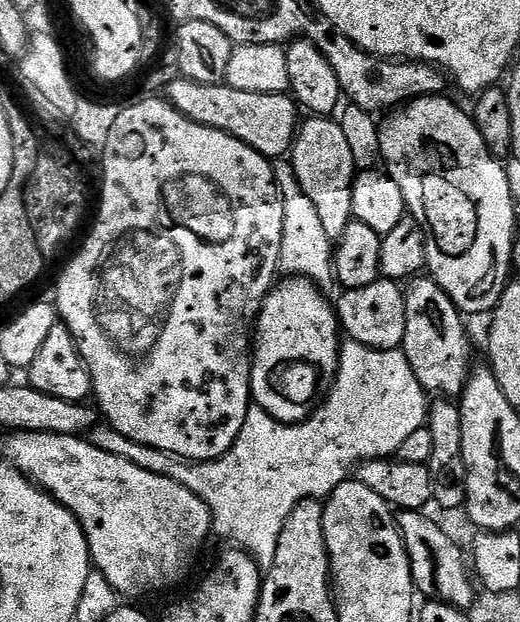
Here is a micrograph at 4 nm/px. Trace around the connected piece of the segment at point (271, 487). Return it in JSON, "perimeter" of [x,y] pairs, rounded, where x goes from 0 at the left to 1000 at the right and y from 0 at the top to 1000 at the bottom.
{"perimeter":[[[671,548],[656,559],[648,609],[592,674],[581,680],[540,680],[504,654],[481,653],[475,677],[467,677],[467,690],[452,715],[444,715],[444,722],[419,738],[400,738],[388,744],[350,741],[319,725],[267,715],[215,690],[202,690],[190,715],[206,728],[221,728],[267,748],[267,754],[283,754],[283,760],[329,767],[329,773],[344,773],[344,780],[367,786],[375,799],[402,814],[410,828],[408,859],[425,867],[450,867],[456,871],[450,875],[462,884],[481,887],[504,913],[515,915],[525,907],[529,883],[537,876],[537,857],[544,857],[544,844],[552,844],[560,818],[567,818],[567,812],[575,812],[575,805],[585,802],[623,804],[652,778],[673,768],[671,756],[692,738],[715,741],[762,733],[775,709],[783,709],[783,703],[790,703],[790,696],[798,696],[808,686],[819,685],[817,640],[821,630],[798,606],[777,563],[723,564],[696,551]]]}

